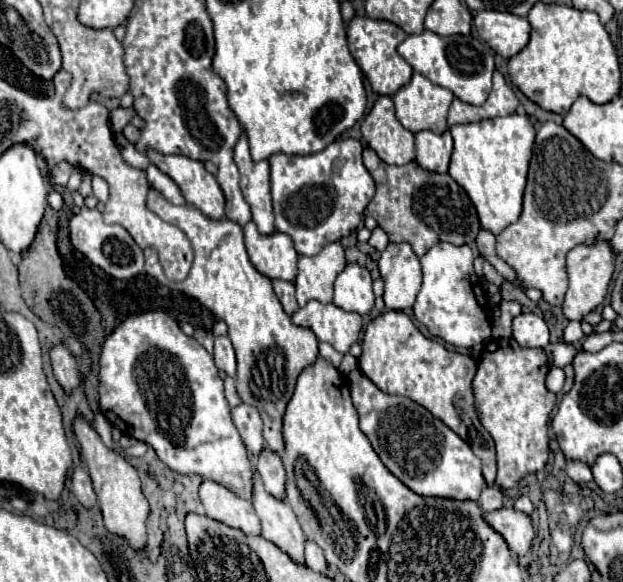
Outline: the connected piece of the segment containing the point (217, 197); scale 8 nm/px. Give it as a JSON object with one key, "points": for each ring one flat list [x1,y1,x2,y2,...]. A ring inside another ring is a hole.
{"points":[[147,149,145,155,153,165,157,165,165,175,169,175,181,189,187,203,201,209,211,219,223,217,225,197,217,179,203,167,201,161,189,159,185,155,163,155,155,149]]}

